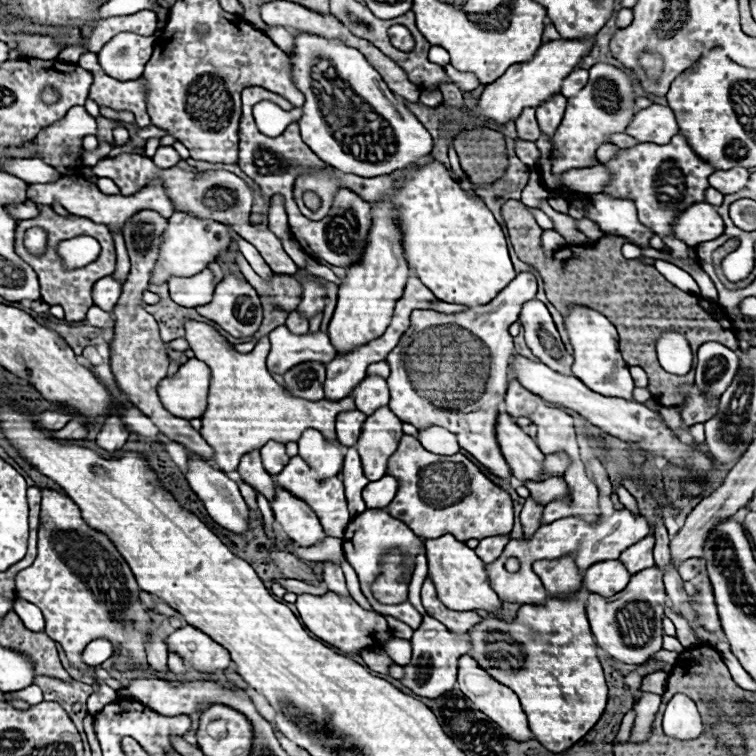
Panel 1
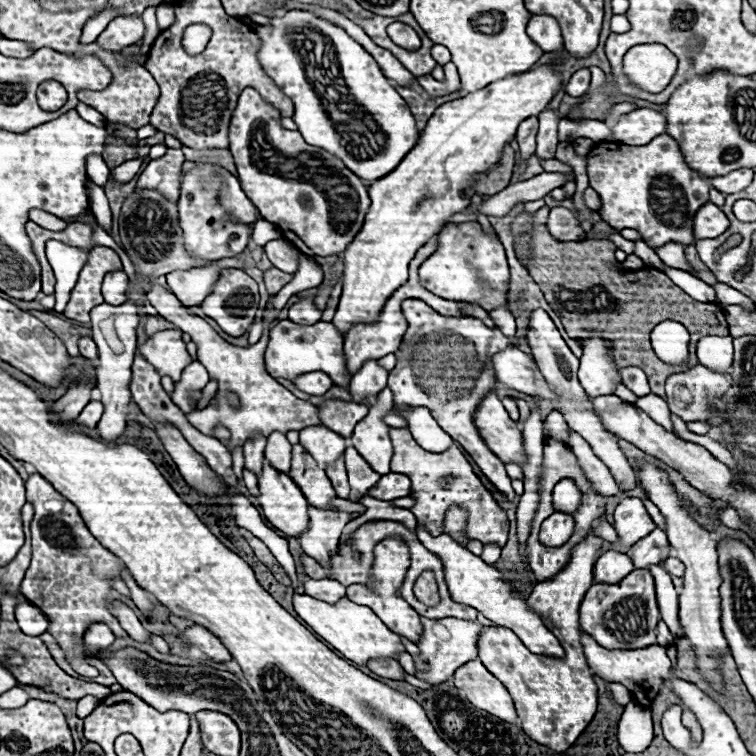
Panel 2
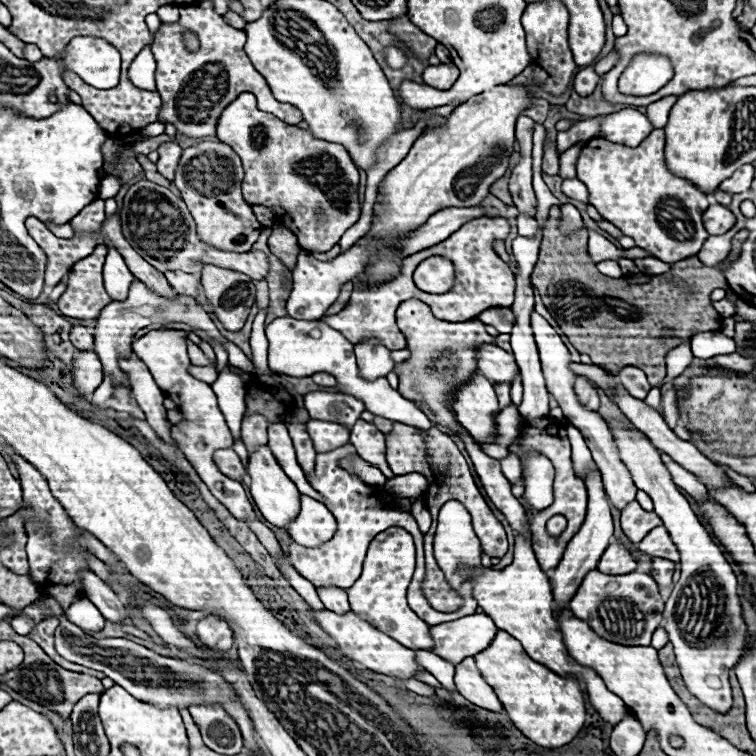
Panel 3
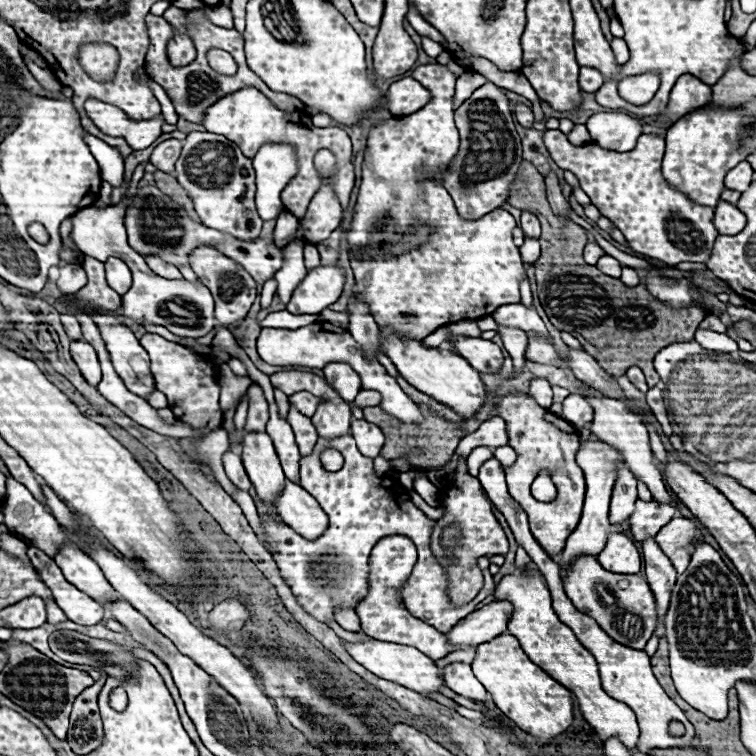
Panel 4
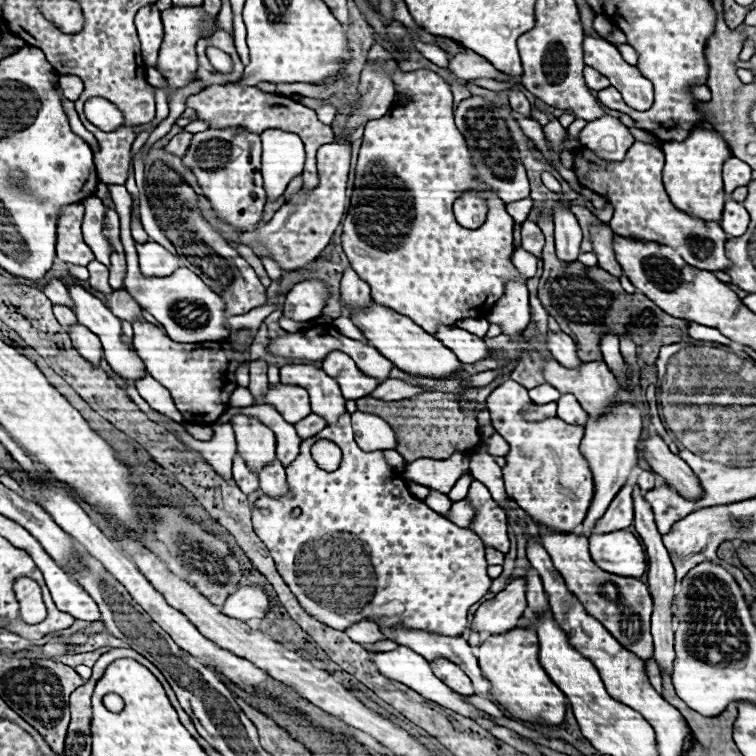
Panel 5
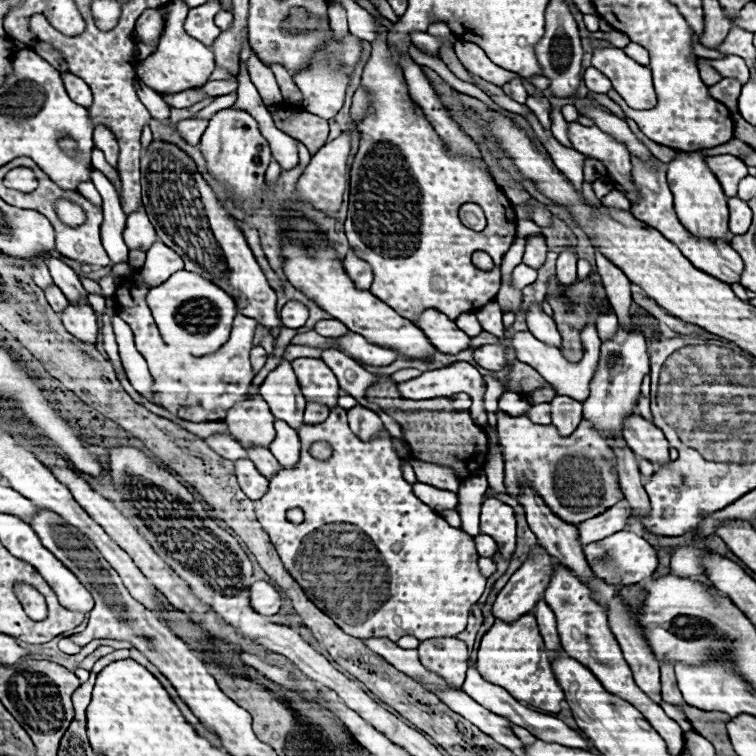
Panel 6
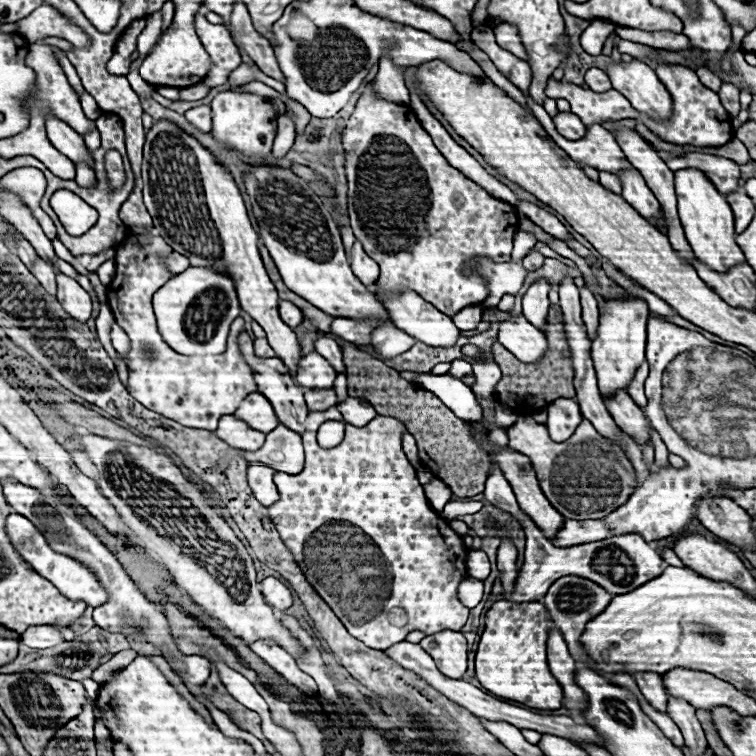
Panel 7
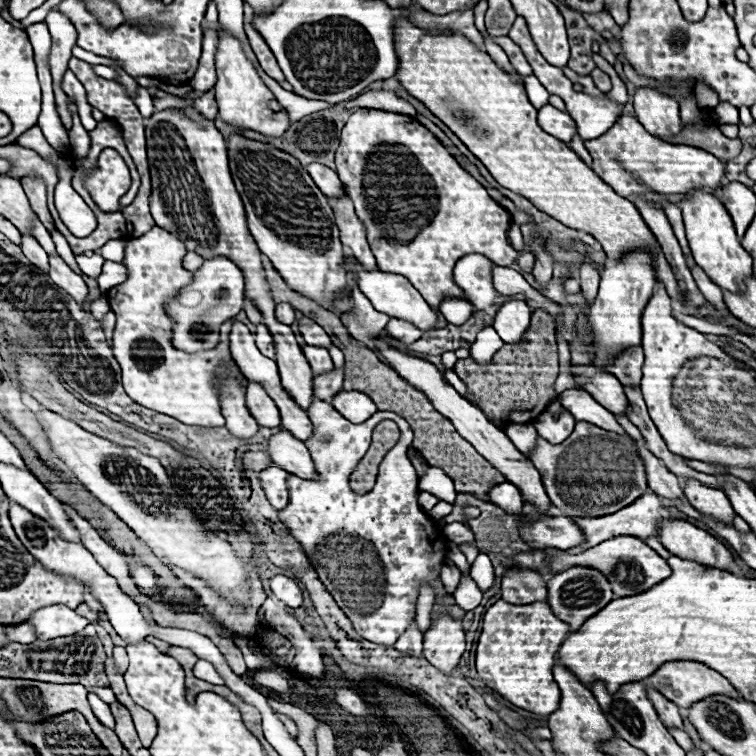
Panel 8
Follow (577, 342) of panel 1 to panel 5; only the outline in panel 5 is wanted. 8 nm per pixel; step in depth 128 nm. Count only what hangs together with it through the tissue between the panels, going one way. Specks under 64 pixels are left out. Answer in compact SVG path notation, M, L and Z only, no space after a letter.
M560 396L558 418L562 418L568 424L576 424L576 426L584 426L588 422L588 414L582 410L582 406L576 402L574 396Z

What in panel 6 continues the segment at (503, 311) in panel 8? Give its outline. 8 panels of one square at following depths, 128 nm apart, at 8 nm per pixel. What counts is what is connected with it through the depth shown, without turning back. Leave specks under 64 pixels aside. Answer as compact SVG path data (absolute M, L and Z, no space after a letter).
M586 326L580 336L582 336L582 344L584 344L584 358L579 362L569 362L563 357L558 348L536 340L530 332L514 334L512 346L514 346L514 352L516 352L518 360L532 366L534 370L538 370L540 376L556 388L558 394L570 396L570 398L574 398L578 402L584 402L590 396L590 382L592 382L592 378L594 378L594 374L598 370L598 358L600 358L600 344L602 342L598 338L596 326Z

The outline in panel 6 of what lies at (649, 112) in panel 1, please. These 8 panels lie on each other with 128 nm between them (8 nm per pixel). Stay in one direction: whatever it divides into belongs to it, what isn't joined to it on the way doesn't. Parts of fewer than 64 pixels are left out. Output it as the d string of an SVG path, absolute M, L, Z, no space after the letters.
M578 122L568 124L568 134L574 144L574 150L582 152L588 158L602 160L606 164L608 176L616 184L616 188L626 196L626 198L638 198L634 194L634 184L630 182L630 152L624 142L618 142L610 134L602 132L598 126L582 126Z

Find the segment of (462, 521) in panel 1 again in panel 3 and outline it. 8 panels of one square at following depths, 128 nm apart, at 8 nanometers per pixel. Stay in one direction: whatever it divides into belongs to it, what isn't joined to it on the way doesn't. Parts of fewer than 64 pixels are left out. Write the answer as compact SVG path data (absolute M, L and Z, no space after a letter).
M394 424L394 428L390 430L388 438L388 464L392 468L392 472L398 474L410 474L410 472L418 472L422 476L428 478L428 488L424 494L424 502L432 514L432 538L436 532L436 518L438 518L438 510L442 508L444 502L448 500L458 500L462 502L470 514L472 514L472 524L476 530L476 536L480 538L482 544L482 552L486 552L490 558L500 558L506 554L508 550L508 542L506 542L506 532L502 522L494 516L494 512L490 510L490 506L486 504L484 496L480 494L470 468L462 456L462 452L458 450L458 446L452 442L452 438L444 432L440 432L436 428L434 436L432 434L424 434L412 426L406 424Z

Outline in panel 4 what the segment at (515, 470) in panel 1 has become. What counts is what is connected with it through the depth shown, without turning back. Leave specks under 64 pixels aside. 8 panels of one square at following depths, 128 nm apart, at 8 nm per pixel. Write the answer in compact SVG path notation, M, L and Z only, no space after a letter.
M380 328L380 334L382 334L382 344L386 350L386 356L394 362L394 366L398 368L398 372L404 380L408 380L414 388L428 394L436 402L452 408L464 420L476 418L480 408L486 404L488 390L486 390L486 384L482 382L480 374L472 366L468 366L468 362L462 356L452 354L450 350L424 348L424 346L420 346L418 340L400 340L392 334L392 330L386 330L386 328Z

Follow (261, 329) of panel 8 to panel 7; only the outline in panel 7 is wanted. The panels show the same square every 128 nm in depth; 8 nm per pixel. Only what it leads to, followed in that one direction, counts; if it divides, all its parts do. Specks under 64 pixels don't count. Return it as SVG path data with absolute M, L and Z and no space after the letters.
M256 338L256 340L254 340L254 354L256 354L258 358L274 358L274 356L276 356L276 352L268 346L266 338Z

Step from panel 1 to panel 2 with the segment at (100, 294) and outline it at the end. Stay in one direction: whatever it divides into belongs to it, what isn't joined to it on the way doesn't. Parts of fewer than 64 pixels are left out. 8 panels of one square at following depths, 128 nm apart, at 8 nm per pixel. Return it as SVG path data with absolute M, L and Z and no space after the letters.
M124 270L108 272L102 282L102 296L104 302L110 306L120 306L120 302L126 300L126 290L128 290L128 276Z

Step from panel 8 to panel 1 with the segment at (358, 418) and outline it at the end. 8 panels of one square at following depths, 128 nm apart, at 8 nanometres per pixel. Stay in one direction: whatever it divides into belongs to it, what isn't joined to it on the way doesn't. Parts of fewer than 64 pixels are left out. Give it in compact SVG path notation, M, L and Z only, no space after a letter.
M388 406L366 418L356 450L368 480L376 480L386 474L388 456L398 448L402 436L402 422L388 410Z

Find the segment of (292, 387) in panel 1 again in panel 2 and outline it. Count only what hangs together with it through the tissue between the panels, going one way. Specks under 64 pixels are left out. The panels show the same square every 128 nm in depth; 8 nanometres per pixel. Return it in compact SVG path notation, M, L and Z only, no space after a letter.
M306 372L306 374L296 376L292 382L296 384L298 390L312 394L312 396L322 396L332 386L332 380L324 372Z

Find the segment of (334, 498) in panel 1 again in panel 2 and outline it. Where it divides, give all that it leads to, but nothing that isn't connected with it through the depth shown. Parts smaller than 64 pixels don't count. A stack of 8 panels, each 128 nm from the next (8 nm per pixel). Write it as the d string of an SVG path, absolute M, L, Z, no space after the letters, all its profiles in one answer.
M300 444L292 448L292 468L288 476L296 480L296 486L300 486L310 506L320 506L320 510L336 510L332 506L332 500L338 496L326 472L316 466L314 458Z

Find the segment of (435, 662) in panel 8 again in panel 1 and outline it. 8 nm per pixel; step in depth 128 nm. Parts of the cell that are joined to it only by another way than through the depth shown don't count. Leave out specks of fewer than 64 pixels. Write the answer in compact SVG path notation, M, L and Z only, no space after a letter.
M468 654L460 656L460 660L458 660L458 688L478 706L480 712L488 714L488 718L492 718L496 724L500 724L500 728L504 730L504 734L508 734L510 738L516 738L516 742L528 742L528 740L532 740L532 732L528 728L526 714L520 708L518 696L508 686L504 686L504 684L496 682L492 676L488 676L476 664L476 660L472 660Z

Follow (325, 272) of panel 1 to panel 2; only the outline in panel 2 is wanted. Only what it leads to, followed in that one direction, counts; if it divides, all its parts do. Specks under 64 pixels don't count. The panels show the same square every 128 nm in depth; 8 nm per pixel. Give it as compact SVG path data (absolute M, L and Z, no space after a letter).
M300 254L300 260L298 260L298 270L294 274L294 280L288 282L280 292L278 296L274 298L274 310L280 312L286 304L286 300L302 290L308 290L308 288L316 288L320 282L324 280L324 272L322 272L322 266L308 258L306 254Z

